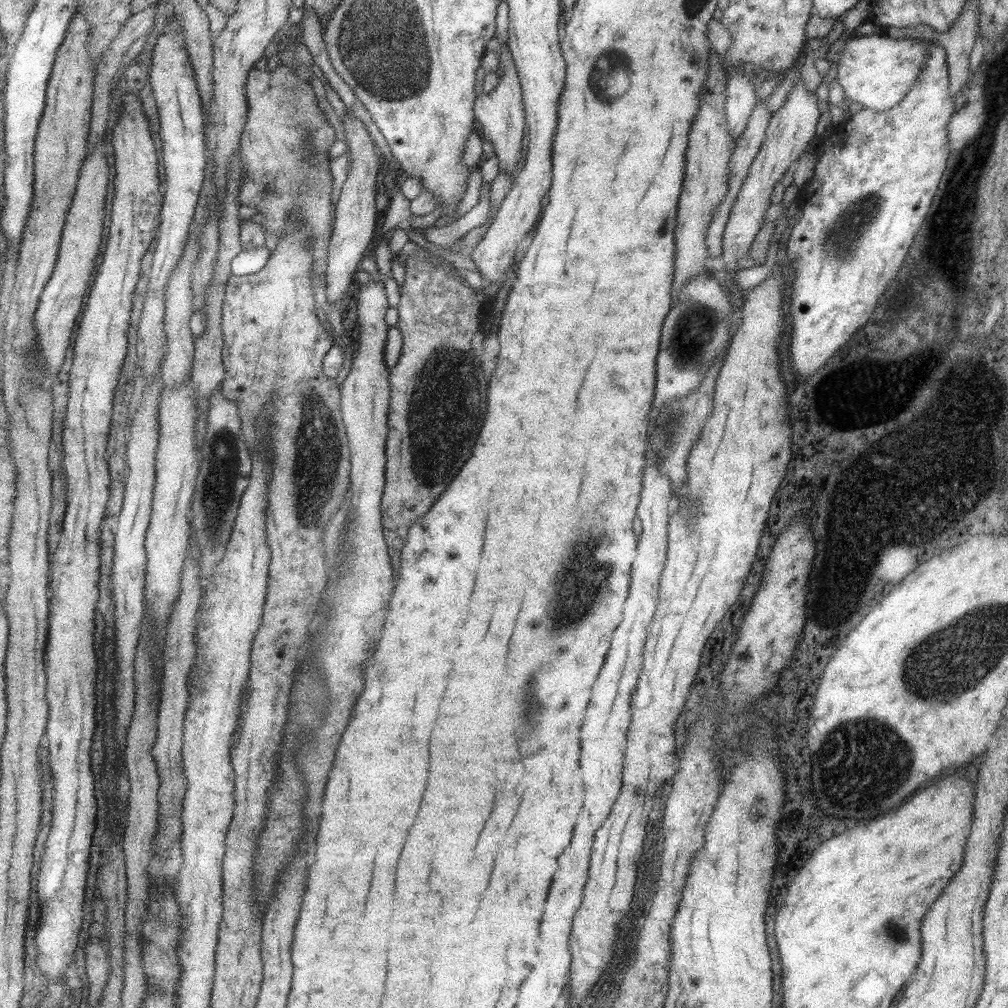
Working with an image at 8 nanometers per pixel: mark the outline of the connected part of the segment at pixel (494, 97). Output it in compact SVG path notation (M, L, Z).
M500 46L498 50L500 52L498 85L490 94L481 92L475 96L473 109L480 135L484 137L484 140L490 141L494 145L494 155L498 157L498 169L500 172L510 172L512 180L515 180L518 173L518 160L521 157L524 130L526 130L524 102L511 50L506 46Z

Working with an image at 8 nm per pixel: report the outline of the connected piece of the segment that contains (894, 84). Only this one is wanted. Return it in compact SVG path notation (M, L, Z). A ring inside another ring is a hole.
M876 34L851 36L838 62L838 83L850 102L858 102L869 112L894 108L911 90L930 53L930 40L898 39Z

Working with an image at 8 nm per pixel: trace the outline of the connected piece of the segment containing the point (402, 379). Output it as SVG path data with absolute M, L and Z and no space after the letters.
M421 248L403 259L406 281L401 286L401 299L397 306L399 322L396 324L403 336L403 347L398 362L389 369L391 391L386 444L386 487L380 504L384 538L394 567L394 580L400 575L402 547L406 543L410 527L432 509L434 501L459 473L462 464L466 462L466 456L470 458L486 416L488 394L488 380L484 378L482 362L472 350L474 333L481 329L478 319L479 294L464 279L464 275L454 277L446 273L446 269L434 268L426 249Z

